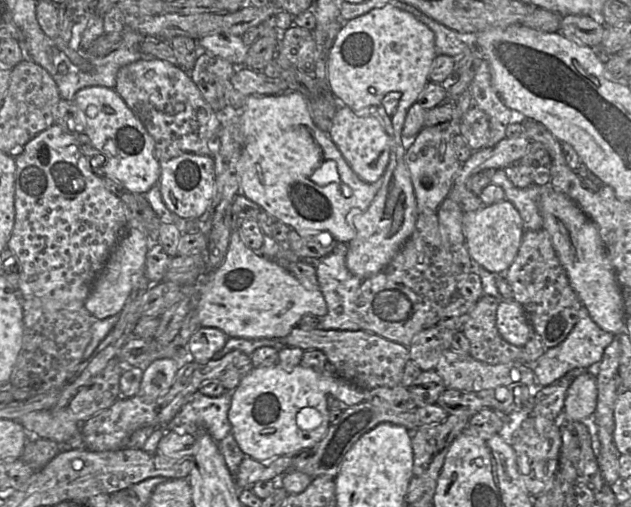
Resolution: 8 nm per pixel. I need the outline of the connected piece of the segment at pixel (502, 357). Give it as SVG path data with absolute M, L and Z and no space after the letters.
M483 295L476 302L461 331L469 341L469 355L475 360L489 365L524 363L523 347L517 347L506 342L498 332L496 313L499 304L498 299L489 295Z

